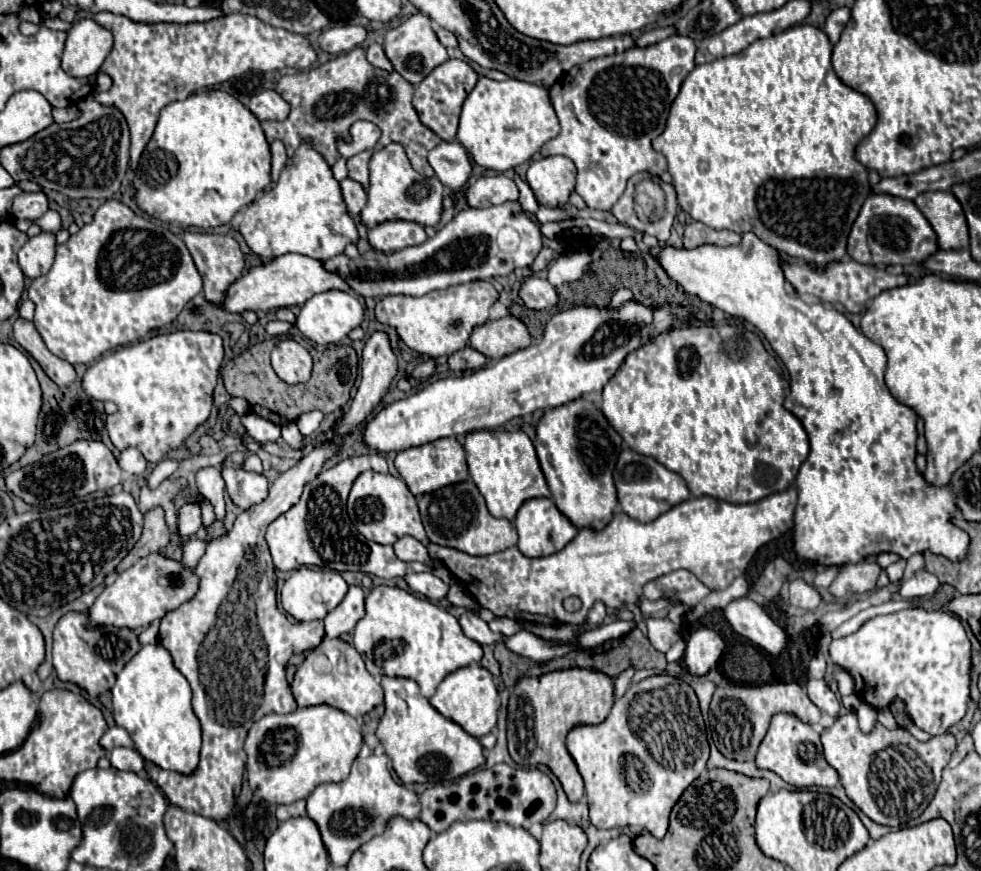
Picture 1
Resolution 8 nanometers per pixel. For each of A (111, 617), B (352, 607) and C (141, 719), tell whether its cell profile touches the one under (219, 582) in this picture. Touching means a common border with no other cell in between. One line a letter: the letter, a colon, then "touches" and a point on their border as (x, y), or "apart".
A: touches (188, 600)
B: touches (324, 628)
C: touches (193, 712)

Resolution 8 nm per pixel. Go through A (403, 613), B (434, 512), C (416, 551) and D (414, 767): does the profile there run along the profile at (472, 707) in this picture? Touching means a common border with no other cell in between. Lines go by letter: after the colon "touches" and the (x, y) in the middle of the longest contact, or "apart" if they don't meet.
A: touches (448, 674)
B: apart
C: apart
D: touches (452, 720)

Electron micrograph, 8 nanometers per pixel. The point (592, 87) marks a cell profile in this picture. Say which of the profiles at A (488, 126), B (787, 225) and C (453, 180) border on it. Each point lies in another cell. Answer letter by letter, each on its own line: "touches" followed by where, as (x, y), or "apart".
A: touches (556, 119)
B: touches (666, 120)
C: apart

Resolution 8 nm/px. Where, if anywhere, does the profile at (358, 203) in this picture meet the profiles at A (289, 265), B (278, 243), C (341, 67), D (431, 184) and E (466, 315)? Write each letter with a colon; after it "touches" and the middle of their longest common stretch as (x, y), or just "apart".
A: apart
B: touches (344, 200)
C: touches (357, 182)
D: touches (365, 203)
E: apart

